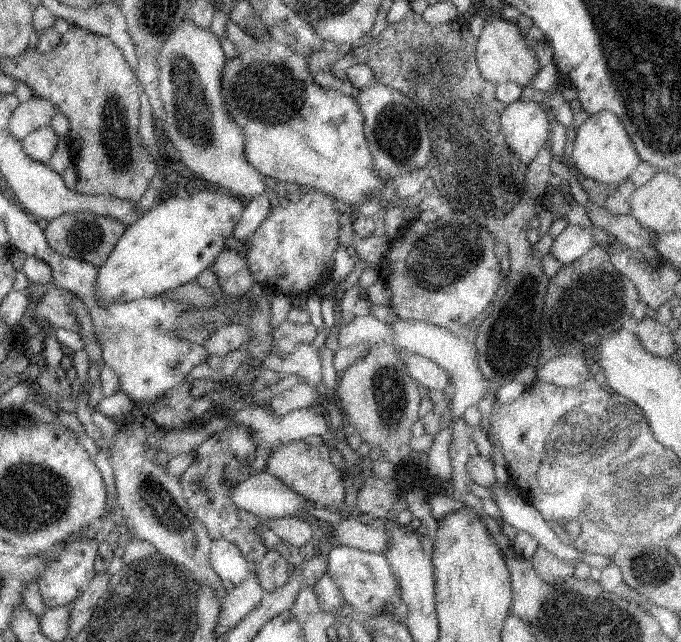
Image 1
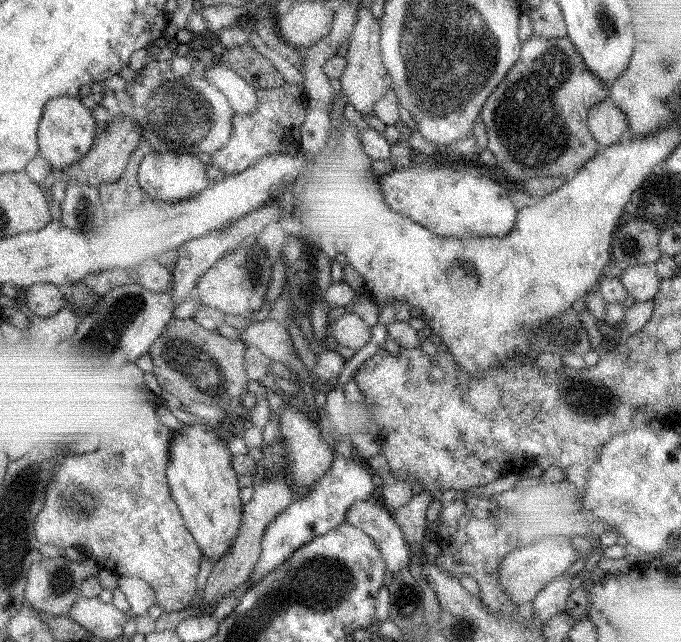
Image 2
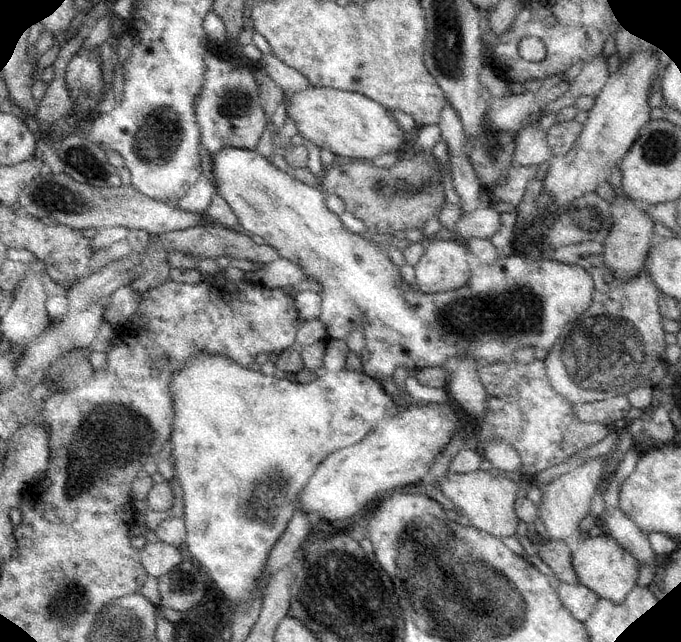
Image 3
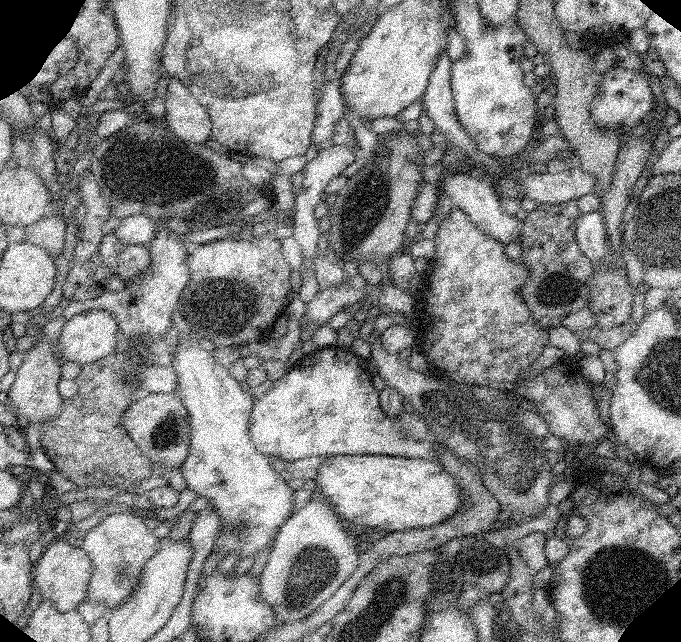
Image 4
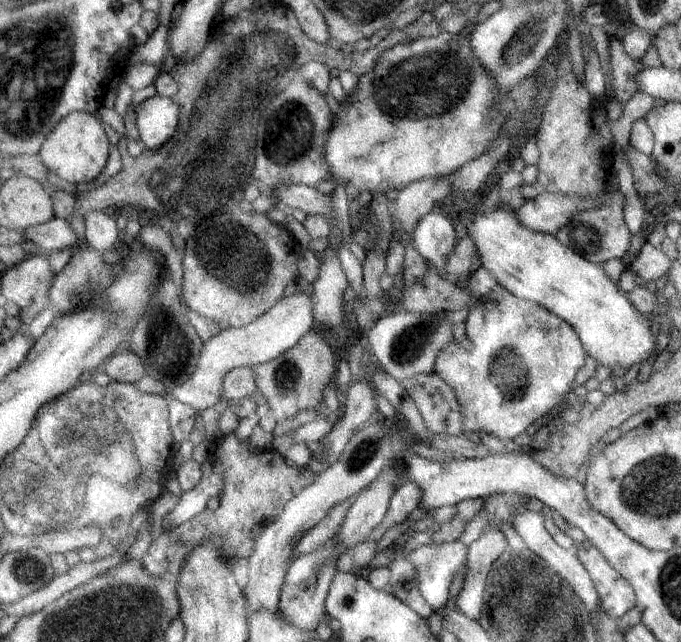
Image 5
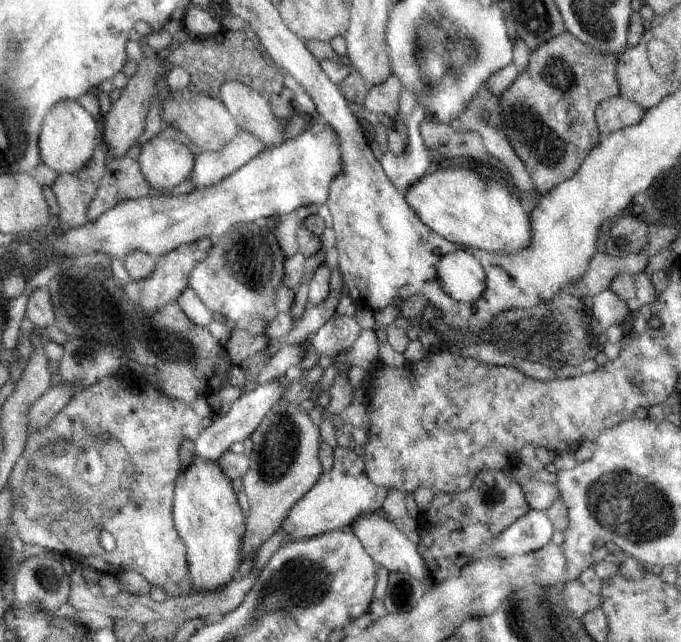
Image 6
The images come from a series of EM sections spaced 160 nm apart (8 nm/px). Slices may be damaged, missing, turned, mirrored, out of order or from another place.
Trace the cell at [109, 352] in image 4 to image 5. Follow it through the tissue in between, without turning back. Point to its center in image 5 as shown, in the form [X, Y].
[158, 118]

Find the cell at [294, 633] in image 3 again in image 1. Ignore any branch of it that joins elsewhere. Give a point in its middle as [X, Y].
[37, 113]

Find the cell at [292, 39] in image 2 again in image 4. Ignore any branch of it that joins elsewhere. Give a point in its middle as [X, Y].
[121, 545]

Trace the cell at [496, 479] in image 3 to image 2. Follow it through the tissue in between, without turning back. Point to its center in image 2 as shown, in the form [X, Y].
[366, 79]

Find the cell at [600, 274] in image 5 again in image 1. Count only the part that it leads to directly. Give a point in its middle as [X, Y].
[170, 245]

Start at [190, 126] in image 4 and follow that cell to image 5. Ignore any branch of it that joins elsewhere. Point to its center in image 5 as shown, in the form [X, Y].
[126, 367]

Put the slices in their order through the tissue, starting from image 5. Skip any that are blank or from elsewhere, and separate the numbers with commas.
5, 1, 4, 6, 2, 3

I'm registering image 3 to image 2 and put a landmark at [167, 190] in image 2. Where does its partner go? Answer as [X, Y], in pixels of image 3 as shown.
[556, 291]

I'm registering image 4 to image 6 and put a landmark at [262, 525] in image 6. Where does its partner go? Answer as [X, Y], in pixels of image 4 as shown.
[414, 116]

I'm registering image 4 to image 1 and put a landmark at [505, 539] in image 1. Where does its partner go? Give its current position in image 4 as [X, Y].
[358, 48]

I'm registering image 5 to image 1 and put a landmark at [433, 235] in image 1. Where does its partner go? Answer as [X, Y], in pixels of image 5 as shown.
[247, 235]

